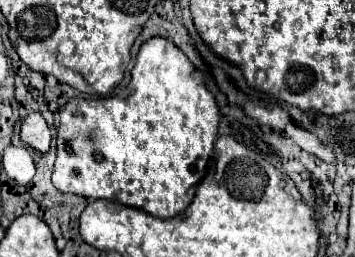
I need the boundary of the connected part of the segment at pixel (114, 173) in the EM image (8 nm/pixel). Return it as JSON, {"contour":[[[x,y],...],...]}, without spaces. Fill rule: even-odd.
{"contour":[[[150,38],[140,46],[140,52],[136,56],[136,66],[132,70],[132,80],[128,84],[128,88],[124,94],[117,94],[106,98],[72,98],[68,100],[60,110],[60,124],[58,124],[58,154],[56,154],[56,164],[54,164],[54,174],[52,174],[52,184],[60,190],[60,192],[72,192],[72,194],[82,194],[86,198],[106,198],[118,204],[126,204],[126,206],[134,206],[140,208],[156,218],[172,218],[182,214],[188,204],[192,202],[196,188],[200,184],[200,180],[206,175],[208,170],[208,162],[212,156],[212,148],[214,148],[214,138],[218,136],[218,120],[220,120],[220,112],[218,112],[218,104],[214,94],[206,88],[202,74],[192,66],[192,62],[186,58],[186,54],[174,46],[168,38]]]}

